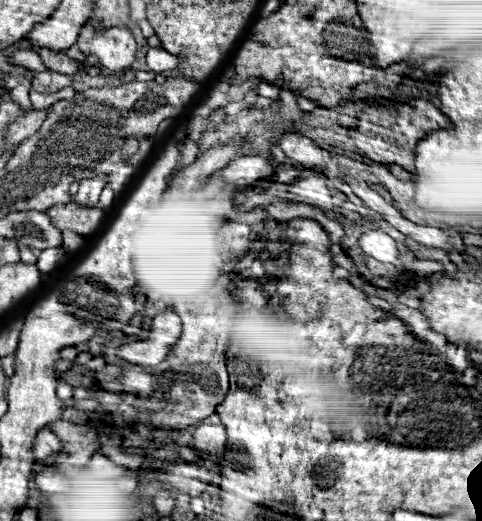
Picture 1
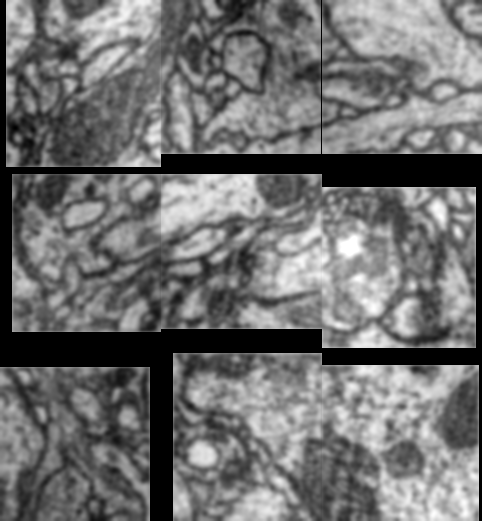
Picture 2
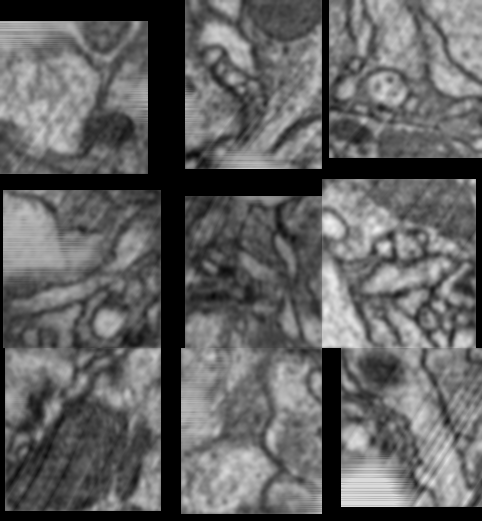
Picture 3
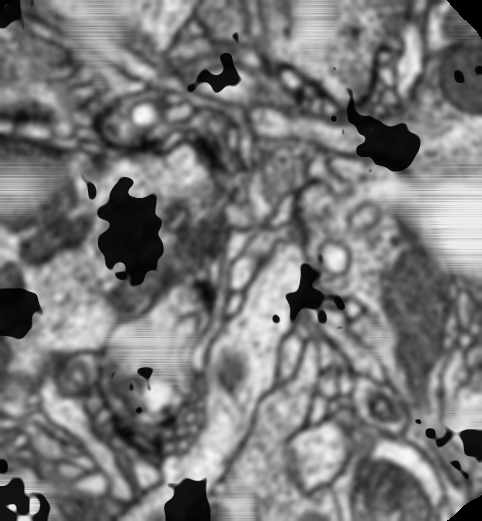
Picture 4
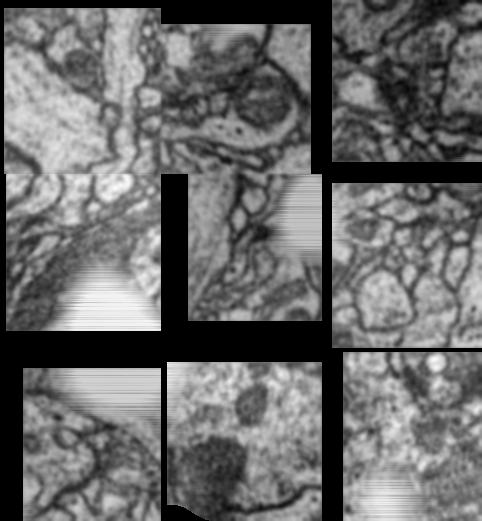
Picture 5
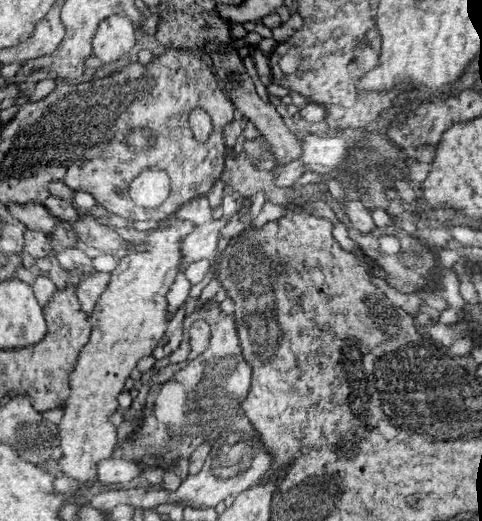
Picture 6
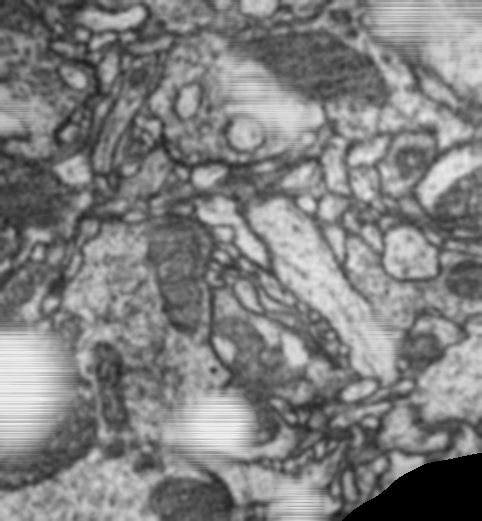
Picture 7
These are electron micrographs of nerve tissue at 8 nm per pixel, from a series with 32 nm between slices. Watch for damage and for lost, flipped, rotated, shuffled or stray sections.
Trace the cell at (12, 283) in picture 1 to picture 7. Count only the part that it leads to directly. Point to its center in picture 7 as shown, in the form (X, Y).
(409, 257)

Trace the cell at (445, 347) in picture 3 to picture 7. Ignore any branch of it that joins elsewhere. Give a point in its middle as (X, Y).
(370, 234)

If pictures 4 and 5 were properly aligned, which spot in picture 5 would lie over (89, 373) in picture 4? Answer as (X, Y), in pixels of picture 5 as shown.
(252, 83)

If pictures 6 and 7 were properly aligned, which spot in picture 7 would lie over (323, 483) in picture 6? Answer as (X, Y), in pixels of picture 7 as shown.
(175, 491)

